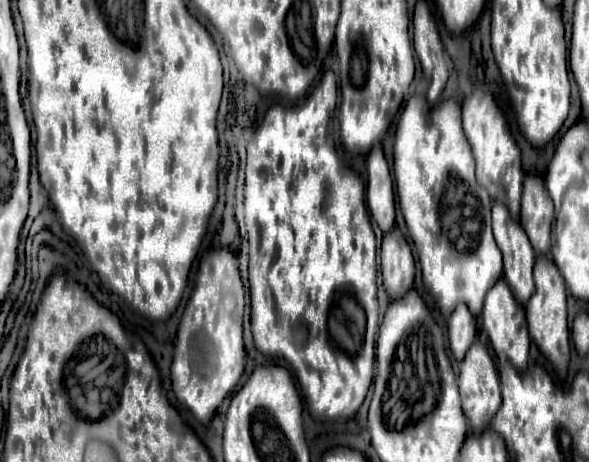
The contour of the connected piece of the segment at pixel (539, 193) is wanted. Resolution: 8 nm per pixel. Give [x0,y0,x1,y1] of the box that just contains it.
[520,175,552,255]

